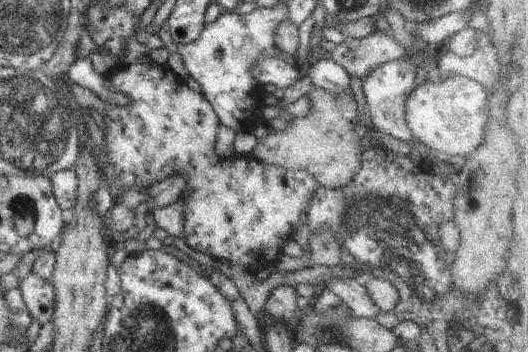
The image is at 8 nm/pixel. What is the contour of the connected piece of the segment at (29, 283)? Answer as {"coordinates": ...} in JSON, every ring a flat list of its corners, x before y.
{"coordinates":[[31,273,20,281,18,290,22,293,24,309,41,327,52,320,55,292,50,281]]}

